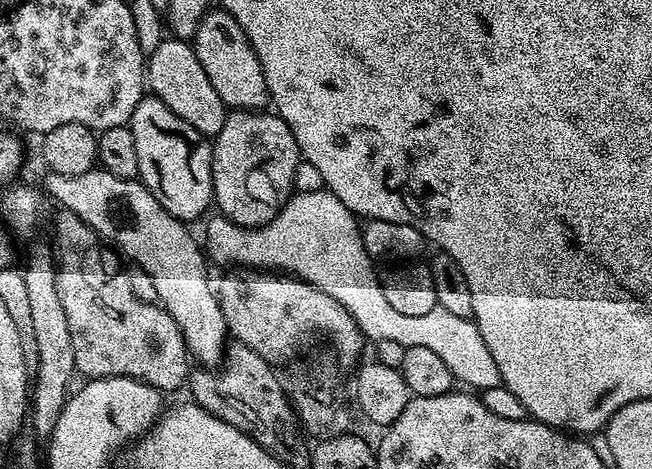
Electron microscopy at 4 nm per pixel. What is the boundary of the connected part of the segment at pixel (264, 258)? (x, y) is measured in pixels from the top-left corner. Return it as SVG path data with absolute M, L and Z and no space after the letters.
M297 191L288 197L279 214L261 228L243 228L225 216L213 216L204 232L204 240L202 236L207 259L213 265L232 264L228 266L291 274L342 302L369 341L389 340L398 342L405 349L426 346L450 366L453 377L464 383L461 385L472 390L501 387L498 365L490 350L486 350L486 342L482 342L475 320L458 318L458 314L450 314L450 310L439 306L430 310L430 314L407 316L398 314L398 310L386 302L377 269L372 269L374 260L363 246L358 217L334 193Z

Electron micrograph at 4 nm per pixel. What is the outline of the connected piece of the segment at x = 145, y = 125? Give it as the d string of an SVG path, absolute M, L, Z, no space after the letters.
M145 94L130 121L134 146L138 150L139 181L158 198L158 202L174 218L193 222L213 203L212 145L186 118L178 118L166 102Z

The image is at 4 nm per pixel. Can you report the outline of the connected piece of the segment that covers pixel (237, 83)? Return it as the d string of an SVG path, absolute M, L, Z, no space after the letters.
M210 10L198 22L198 30L190 41L192 49L198 54L198 62L202 62L202 70L206 70L206 78L210 78L218 98L222 98L225 108L229 110L260 110L269 103L270 97L266 78L262 74L262 66L238 22L229 12Z

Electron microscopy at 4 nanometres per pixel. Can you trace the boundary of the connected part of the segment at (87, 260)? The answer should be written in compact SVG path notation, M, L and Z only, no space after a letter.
M57 211L56 240L54 248L58 253L58 294L62 294L62 306L66 309L66 326L70 326L70 342L74 342L76 371L88 380L121 376L138 379L157 388L161 394L169 394L175 388L183 389L190 375L190 353L180 327L174 318L164 311L159 303L142 304L138 300L125 298L116 304L112 312L112 252L111 247L96 248L102 244L102 237L73 212Z

